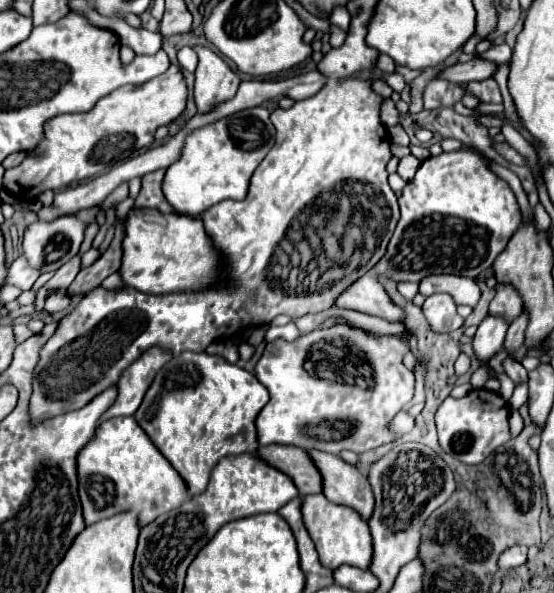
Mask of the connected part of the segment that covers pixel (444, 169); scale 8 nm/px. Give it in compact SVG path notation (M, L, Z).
M462 147L460 151L440 153L420 163L412 181L406 183L400 195L400 221L388 243L386 255L372 269L376 277L388 277L394 283L420 283L430 275L466 275L476 279L484 269L492 267L498 253L506 247L518 221L520 209L508 183L500 179L492 169L490 161L476 147Z

